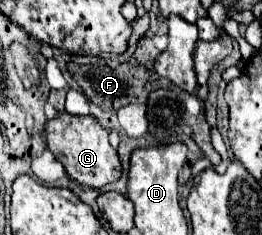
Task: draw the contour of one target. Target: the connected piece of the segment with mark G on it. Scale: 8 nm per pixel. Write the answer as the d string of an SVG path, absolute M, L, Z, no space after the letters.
M61 113L57 119L49 121L45 127L47 147L55 155L55 159L65 167L67 175L81 185L89 185L93 189L101 189L107 183L113 183L121 177L121 159L117 149L109 143L109 133L97 123L93 117L77 117L69 113Z

